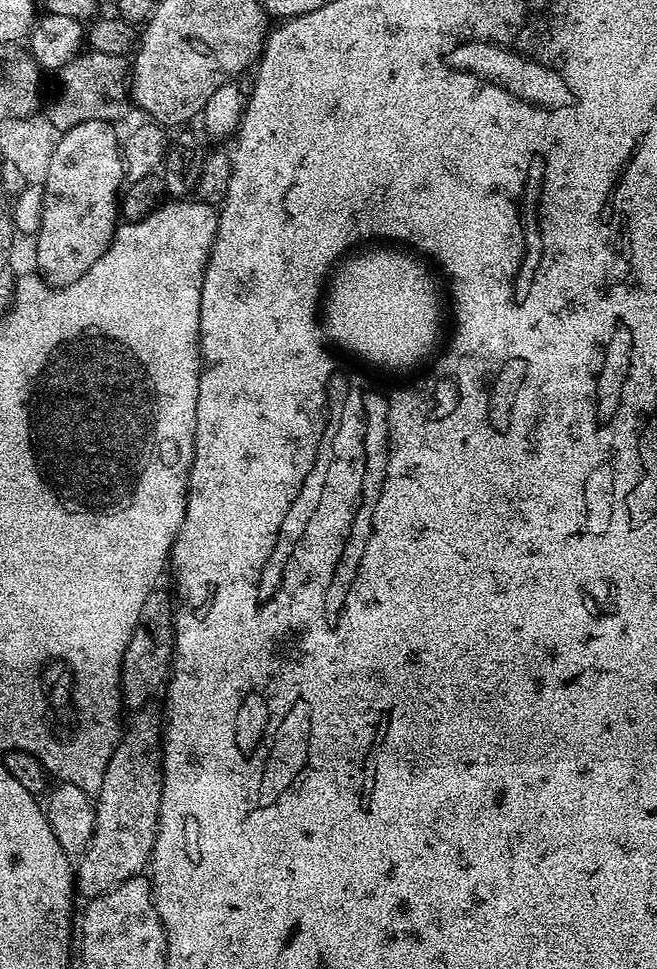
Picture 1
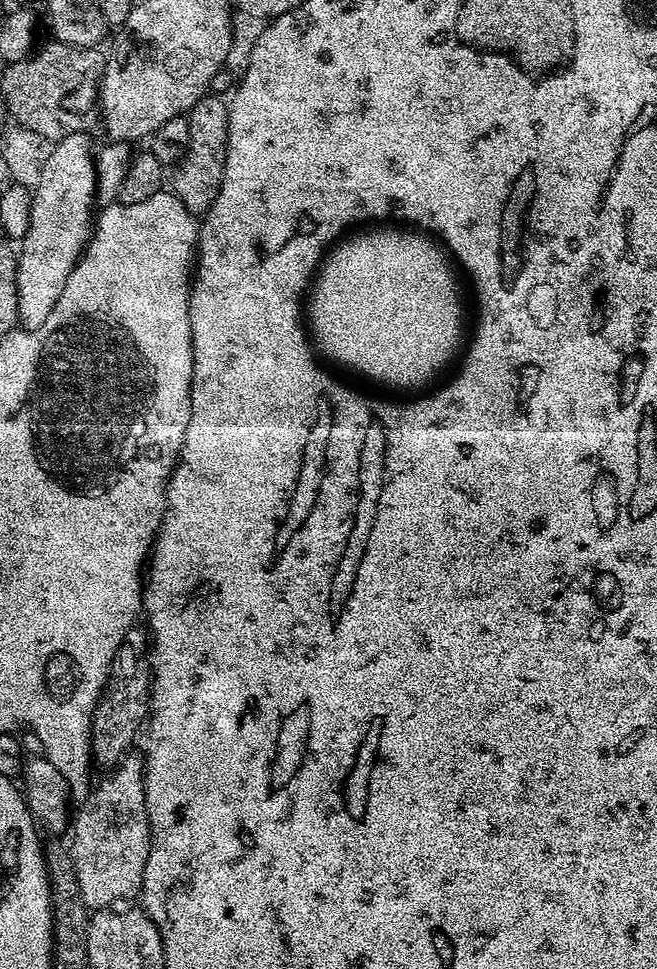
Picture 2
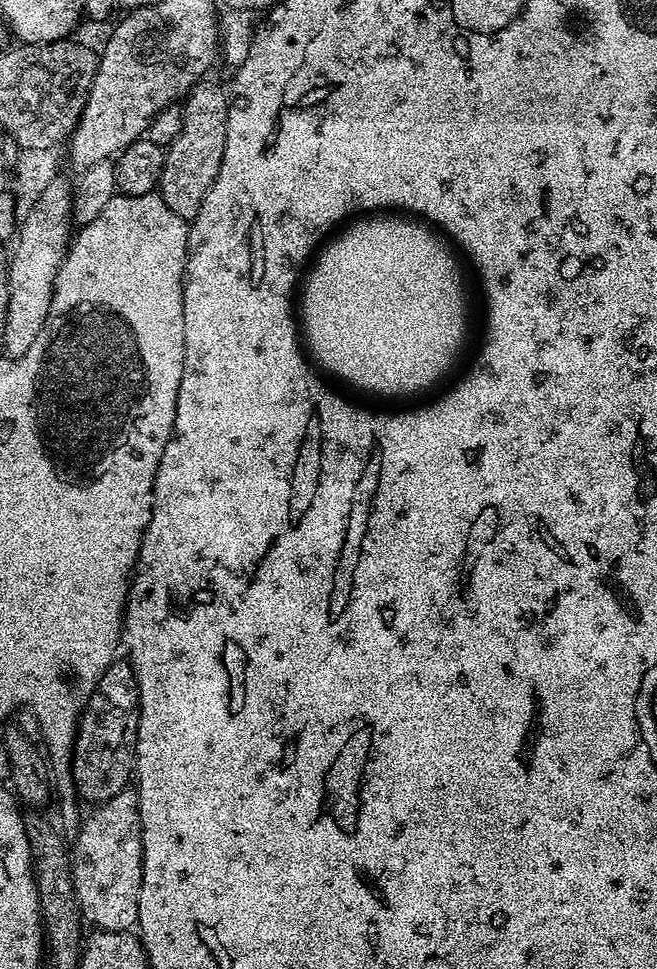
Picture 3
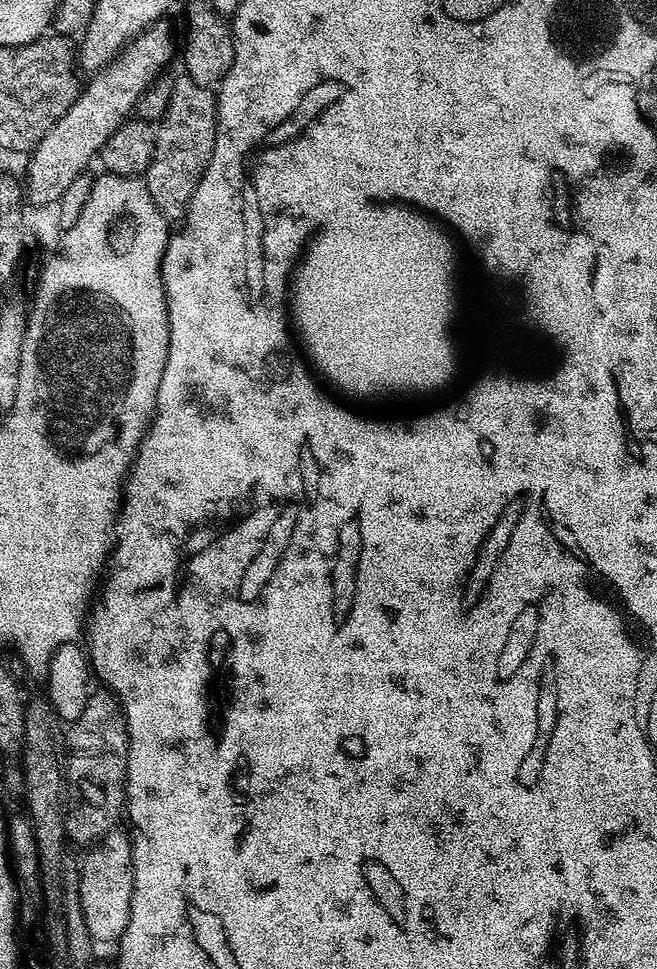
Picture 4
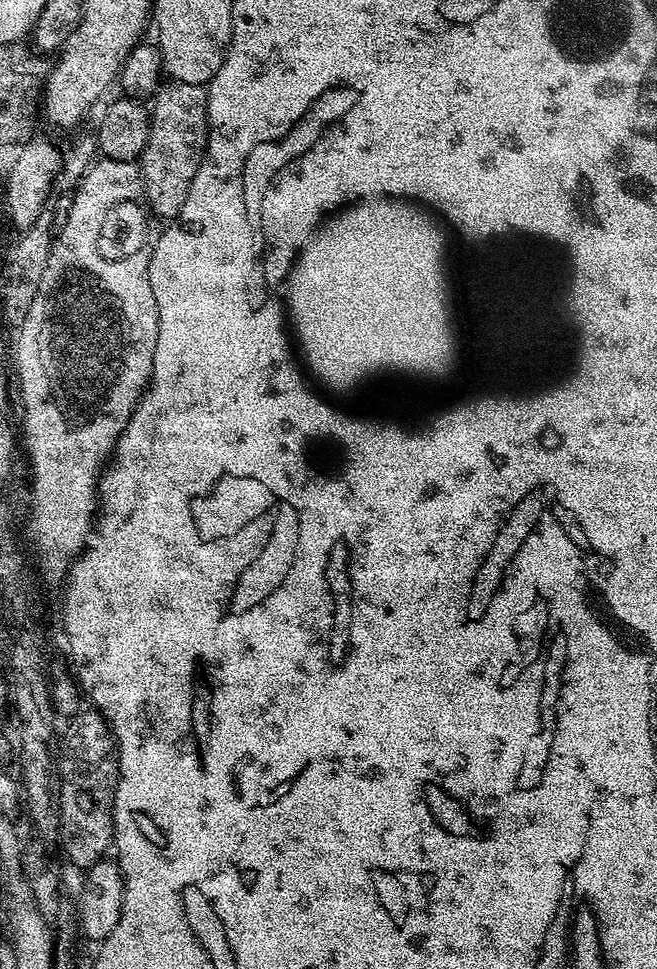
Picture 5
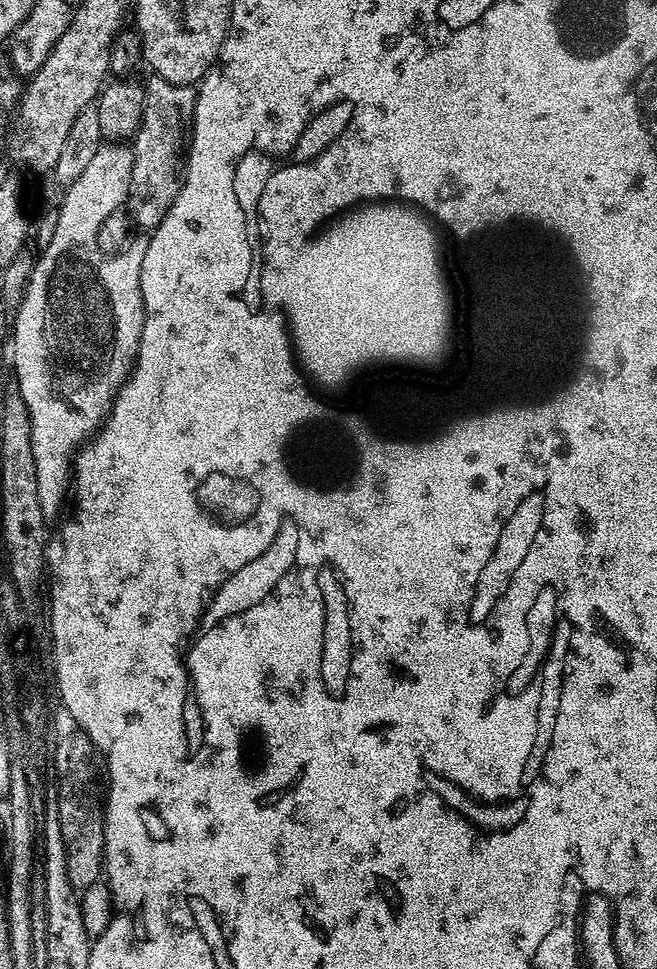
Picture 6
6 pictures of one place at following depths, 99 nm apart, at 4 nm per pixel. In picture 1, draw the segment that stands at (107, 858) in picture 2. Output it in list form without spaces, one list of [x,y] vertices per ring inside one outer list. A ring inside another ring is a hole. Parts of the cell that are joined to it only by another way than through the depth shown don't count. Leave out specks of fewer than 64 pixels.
[[[154,704],[139,709],[129,726],[123,729],[114,754],[107,763],[102,786],[94,798],[95,828],[86,851],[81,855],[82,862],[76,866],[76,888],[86,898],[98,896],[115,888],[122,881],[135,879],[151,859],[153,843],[156,840],[157,819],[160,817],[161,790],[163,778],[163,715]]]

